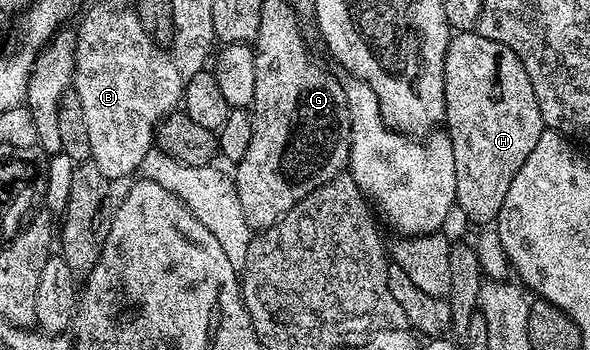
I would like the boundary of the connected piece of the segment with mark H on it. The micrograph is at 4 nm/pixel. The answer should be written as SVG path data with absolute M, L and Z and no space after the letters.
M457 31L450 36L443 75L445 76L443 125L451 139L451 147L455 151L456 208L462 209L473 221L496 222L503 207L503 199L507 199L507 191L511 191L511 179L519 175L519 167L527 163L527 155L535 151L535 143L539 143L539 135L545 129L545 120L541 117L539 103L531 87L531 79L523 63L515 55L515 51L511 51L511 47L487 39L476 31Z

